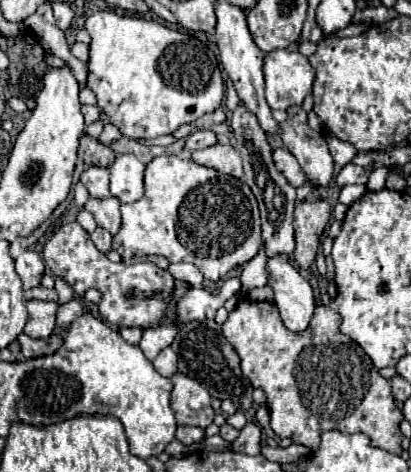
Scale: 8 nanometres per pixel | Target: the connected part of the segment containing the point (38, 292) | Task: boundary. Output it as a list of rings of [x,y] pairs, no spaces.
[[[36,286],[36,288],[30,288],[30,290],[26,290],[24,292],[24,298],[26,300],[52,300],[52,302],[56,302],[58,300],[58,292],[52,288],[52,290],[48,290],[48,288],[44,288],[44,286]]]

